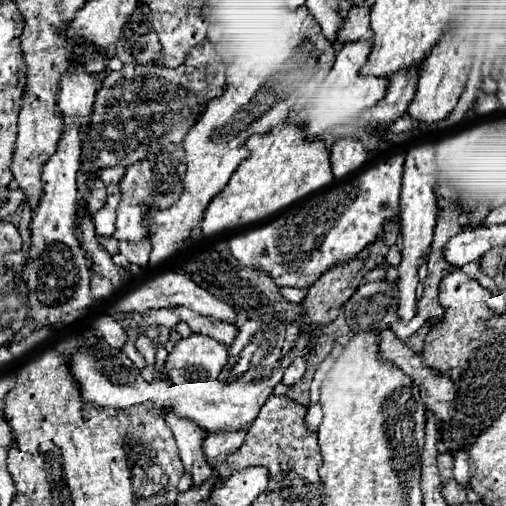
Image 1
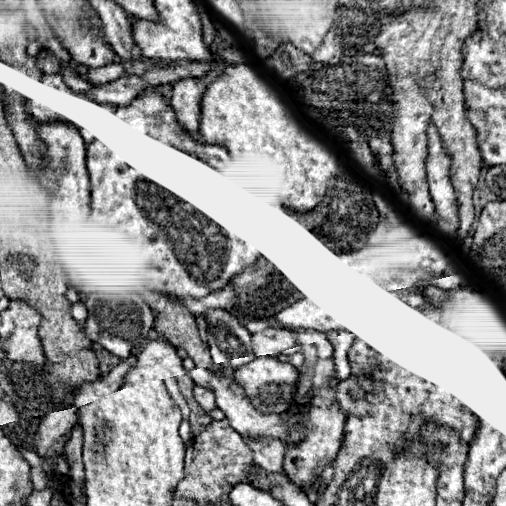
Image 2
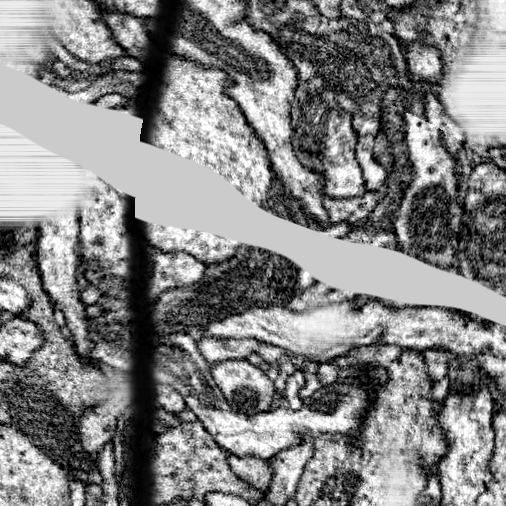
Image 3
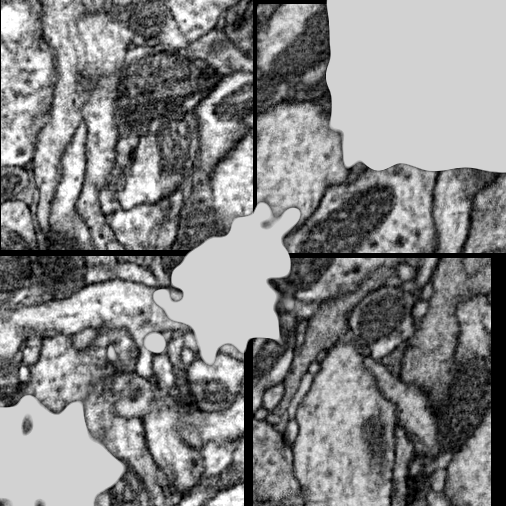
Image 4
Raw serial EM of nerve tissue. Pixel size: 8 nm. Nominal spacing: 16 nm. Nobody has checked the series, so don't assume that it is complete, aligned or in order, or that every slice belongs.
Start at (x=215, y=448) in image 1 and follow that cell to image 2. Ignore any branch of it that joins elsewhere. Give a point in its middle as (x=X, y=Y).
(x=268, y=452)

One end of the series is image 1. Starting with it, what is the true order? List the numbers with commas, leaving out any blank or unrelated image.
1, 3, 4, 2

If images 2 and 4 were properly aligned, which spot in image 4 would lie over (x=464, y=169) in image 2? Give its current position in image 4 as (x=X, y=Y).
(x=49, y=169)

